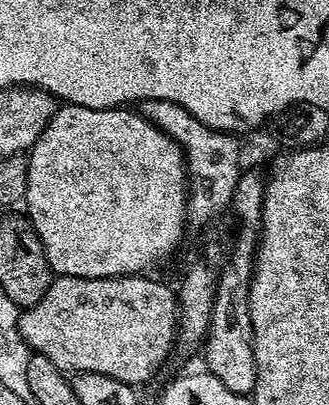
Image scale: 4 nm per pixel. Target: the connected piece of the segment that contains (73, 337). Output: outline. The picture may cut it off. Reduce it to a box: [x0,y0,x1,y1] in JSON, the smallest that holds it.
[18,276,178,388]

